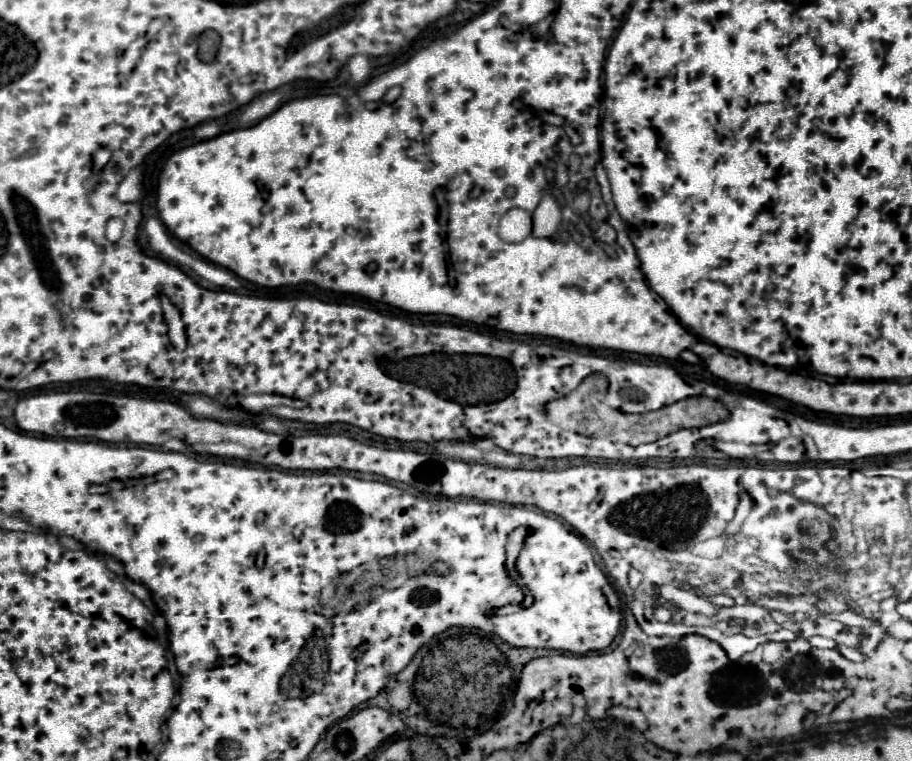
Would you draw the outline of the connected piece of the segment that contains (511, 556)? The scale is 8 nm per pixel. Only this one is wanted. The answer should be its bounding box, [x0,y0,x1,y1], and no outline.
[505,527,529,584]

